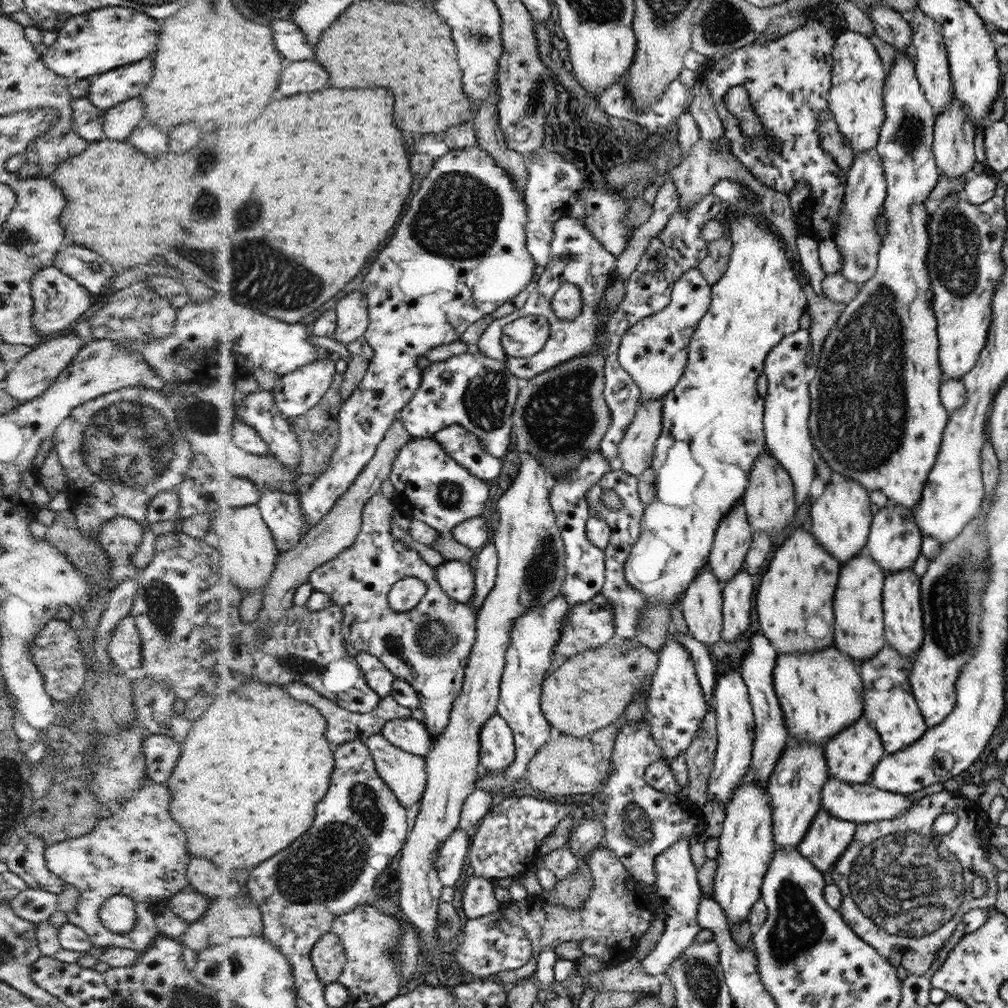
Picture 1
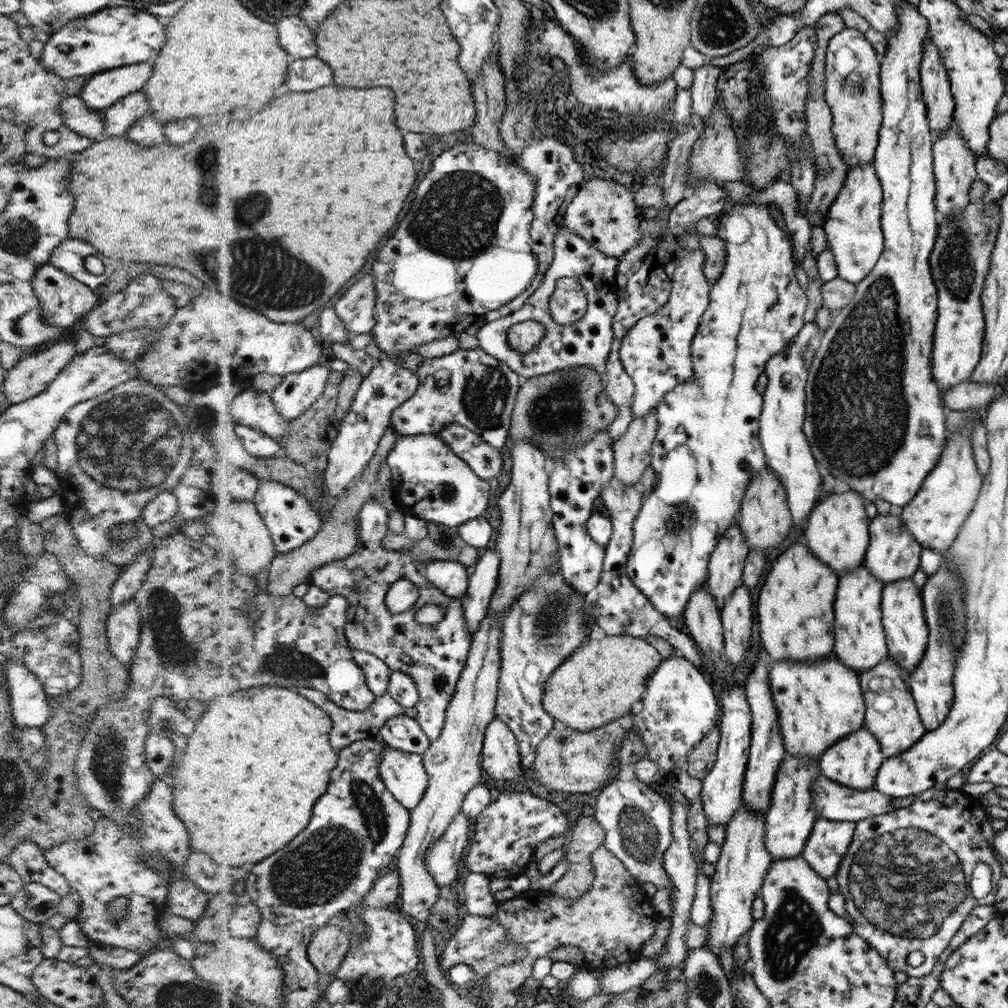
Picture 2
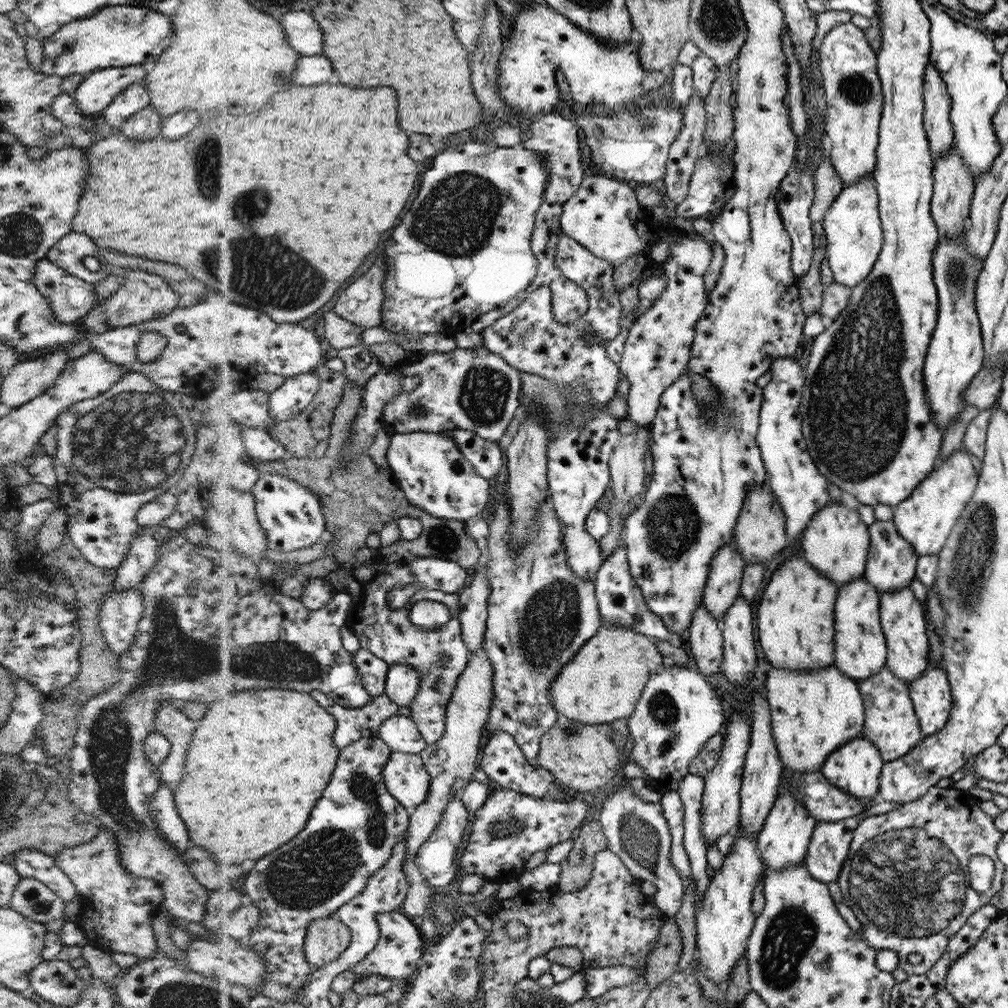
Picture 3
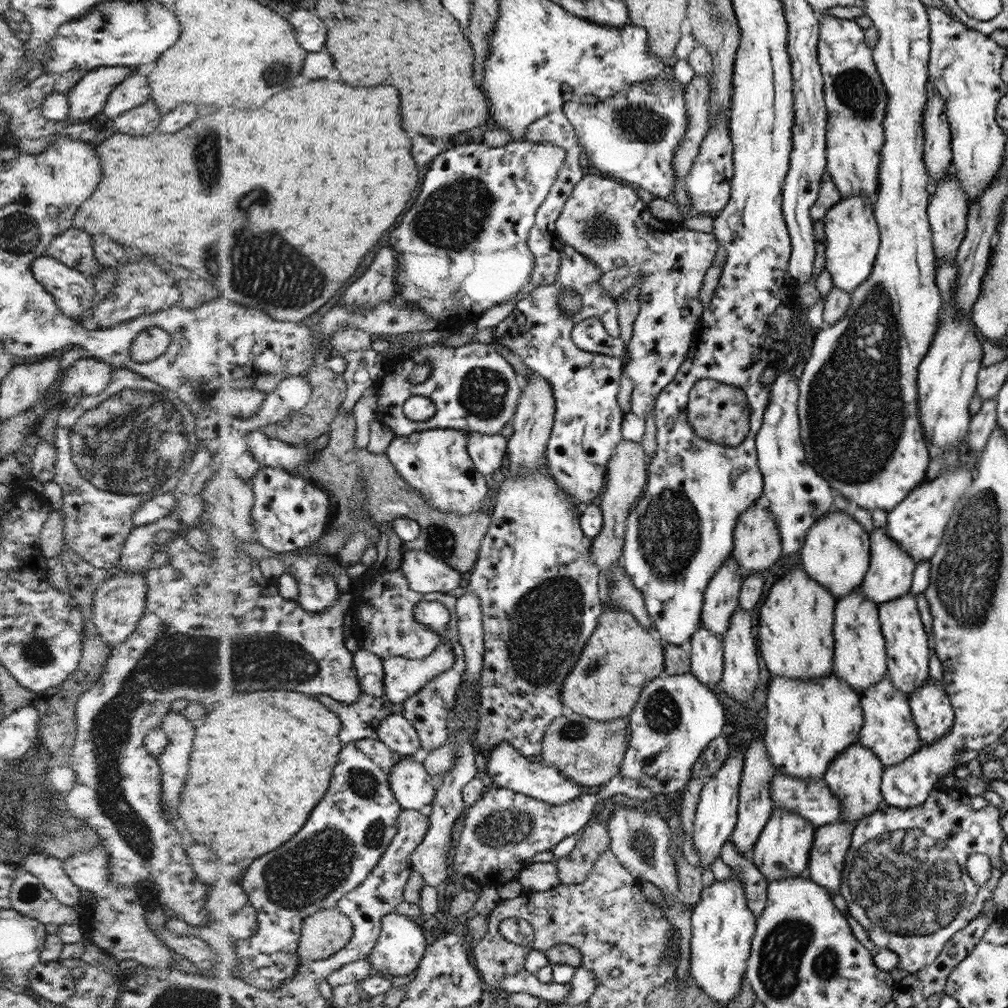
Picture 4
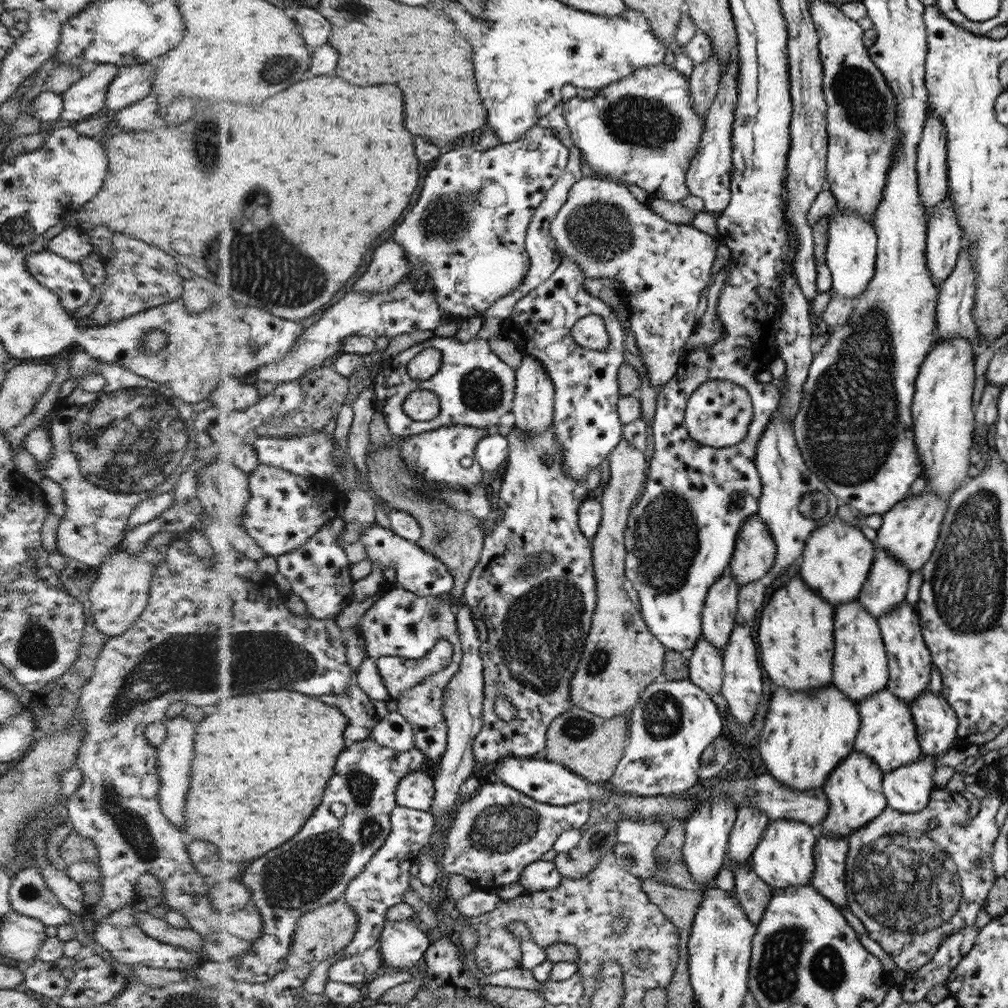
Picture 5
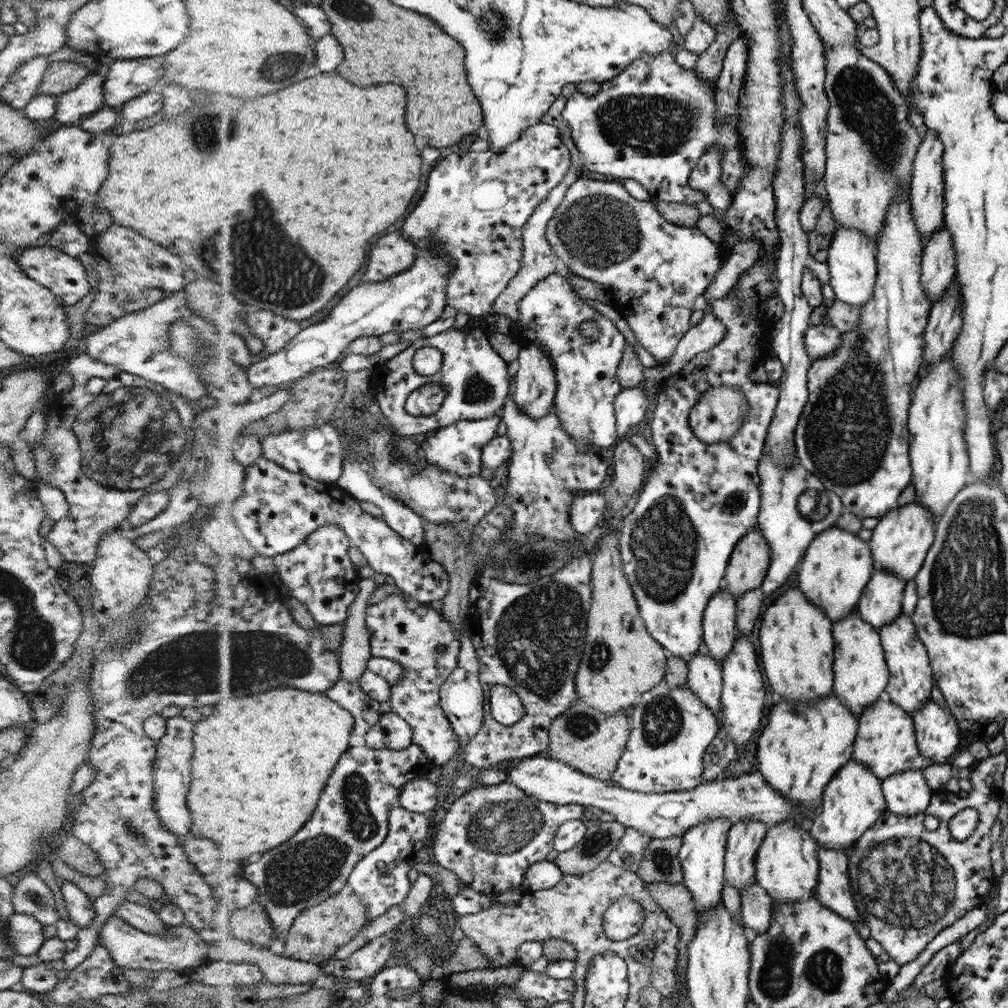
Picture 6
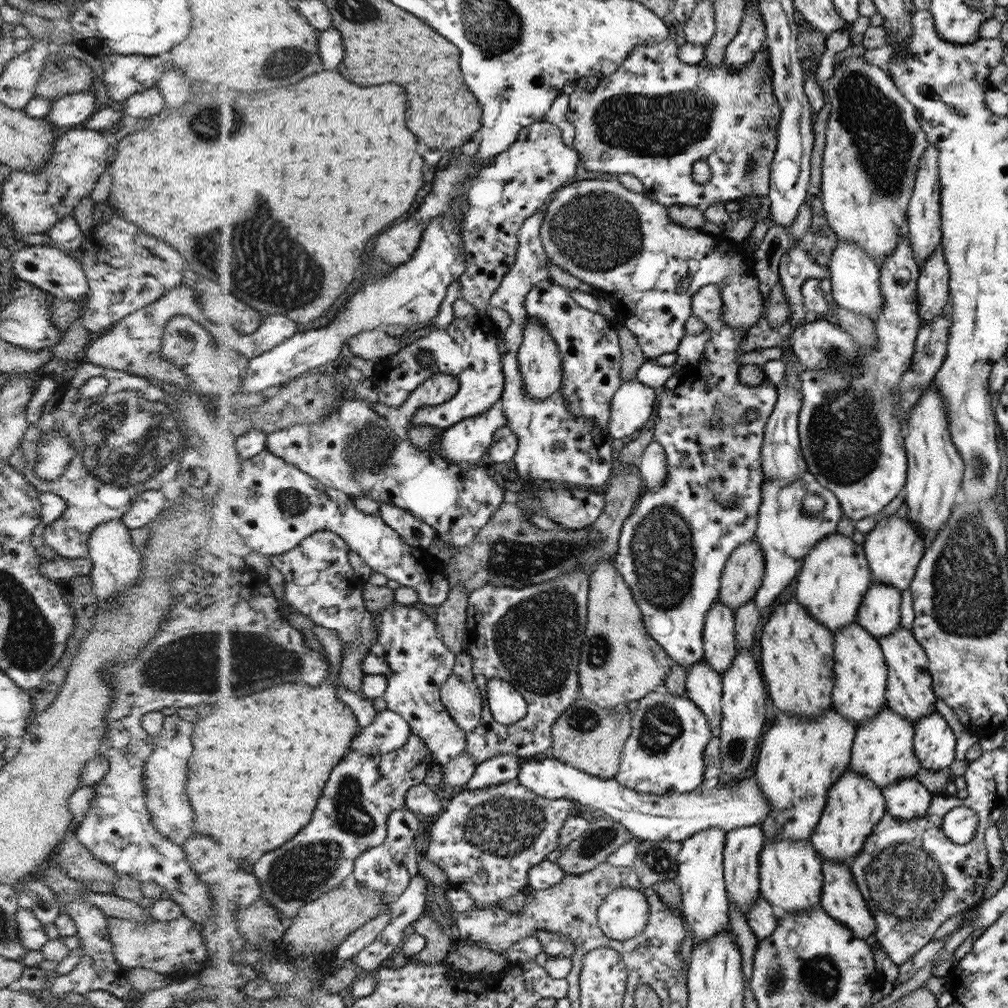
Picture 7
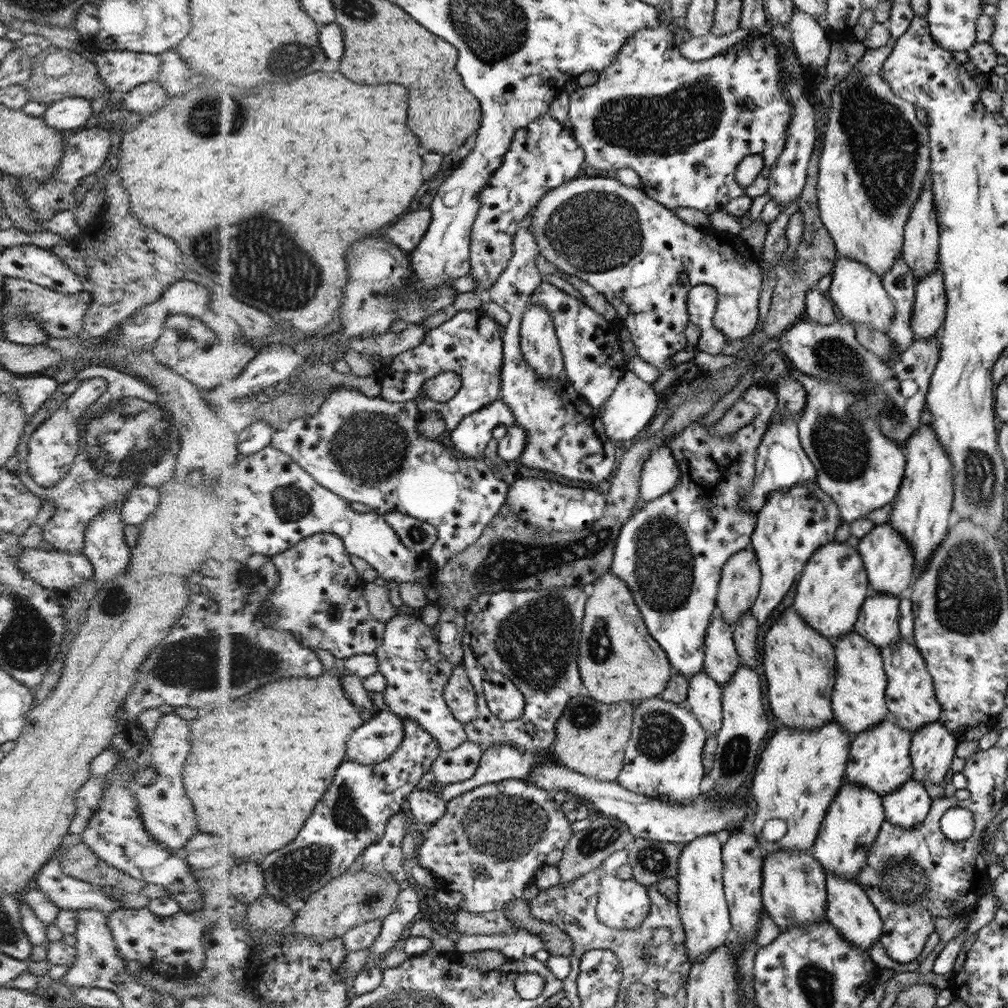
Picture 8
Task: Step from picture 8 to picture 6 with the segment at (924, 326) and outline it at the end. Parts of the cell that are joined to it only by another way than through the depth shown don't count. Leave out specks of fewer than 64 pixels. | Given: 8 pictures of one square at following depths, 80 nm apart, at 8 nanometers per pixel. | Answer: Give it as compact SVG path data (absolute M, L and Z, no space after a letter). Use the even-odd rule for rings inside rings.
M946 227L935 230L927 242L922 256L922 286L934 304L954 280L956 260L951 232Z

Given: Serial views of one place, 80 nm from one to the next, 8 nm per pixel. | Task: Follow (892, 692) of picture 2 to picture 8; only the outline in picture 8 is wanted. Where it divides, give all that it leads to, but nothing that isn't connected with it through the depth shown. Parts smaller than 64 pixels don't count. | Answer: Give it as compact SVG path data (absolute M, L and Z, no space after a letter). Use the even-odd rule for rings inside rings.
M889 714L889 718L883 723L856 735L855 743L852 744L851 760L847 763L847 781L872 789L881 797L902 787L915 771L910 753L914 737L900 728L892 717L894 716Z

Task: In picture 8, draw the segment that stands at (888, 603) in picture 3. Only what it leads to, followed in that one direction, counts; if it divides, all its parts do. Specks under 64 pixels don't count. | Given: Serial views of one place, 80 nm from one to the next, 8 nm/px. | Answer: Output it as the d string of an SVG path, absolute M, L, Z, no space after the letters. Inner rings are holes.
M901 636L899 643L884 647L883 668L888 674L887 705L891 709L890 715L894 716L892 720L900 728L913 735L942 719L942 708L934 696L930 670L926 670L923 654L915 644L908 643Z

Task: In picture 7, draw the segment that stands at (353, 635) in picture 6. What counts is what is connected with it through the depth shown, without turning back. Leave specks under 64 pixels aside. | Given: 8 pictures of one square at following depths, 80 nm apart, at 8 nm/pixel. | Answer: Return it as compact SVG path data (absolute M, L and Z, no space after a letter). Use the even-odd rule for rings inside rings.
M356 645L355 647L348 647L348 650L343 654L343 667L341 668L340 682L344 684L344 687L369 698L363 689L365 677L364 672L364 659L368 658L368 655L372 653L369 648L364 645Z

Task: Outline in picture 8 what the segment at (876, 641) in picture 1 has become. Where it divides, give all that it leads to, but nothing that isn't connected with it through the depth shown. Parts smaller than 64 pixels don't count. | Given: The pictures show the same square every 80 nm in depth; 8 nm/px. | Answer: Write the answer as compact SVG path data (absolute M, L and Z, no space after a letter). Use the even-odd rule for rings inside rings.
M853 631L842 639L834 640L836 648L836 686L832 693L832 708L834 720L852 736L874 728L884 722L884 716L890 714L884 704L886 688L886 670L883 668L883 656L871 641L865 640L859 633Z

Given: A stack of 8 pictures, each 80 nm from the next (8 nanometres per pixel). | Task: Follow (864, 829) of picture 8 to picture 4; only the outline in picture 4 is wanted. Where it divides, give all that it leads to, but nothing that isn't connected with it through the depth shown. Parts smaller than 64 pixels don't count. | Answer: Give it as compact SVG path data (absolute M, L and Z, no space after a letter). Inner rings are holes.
M852 744L844 750L844 756L840 756L840 760L836 760L836 764L832 764L832 772L828 772L828 776L823 776L828 788L831 788L843 806L838 821L841 823L844 821L858 822L880 810L880 806L884 806L882 793L884 771L885 766L876 753L872 752L872 749L866 748L862 744Z

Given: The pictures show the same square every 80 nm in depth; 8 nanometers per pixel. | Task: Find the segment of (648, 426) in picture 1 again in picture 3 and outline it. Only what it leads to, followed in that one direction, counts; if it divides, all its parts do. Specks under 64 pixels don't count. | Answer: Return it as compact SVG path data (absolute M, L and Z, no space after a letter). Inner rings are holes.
M638 425L635 431L622 436L618 446L614 448L614 454L611 455L611 485L602 505L604 505L605 512L611 518L612 527L607 536L599 540L601 551L604 552L604 559L610 556L610 553L613 553L622 542L621 530L625 526L625 518L629 512L628 508L634 506L634 502L637 502L636 494L641 494L645 490L646 468L644 468L644 464L646 464L646 450L648 450L648 432L650 432L650 428Z

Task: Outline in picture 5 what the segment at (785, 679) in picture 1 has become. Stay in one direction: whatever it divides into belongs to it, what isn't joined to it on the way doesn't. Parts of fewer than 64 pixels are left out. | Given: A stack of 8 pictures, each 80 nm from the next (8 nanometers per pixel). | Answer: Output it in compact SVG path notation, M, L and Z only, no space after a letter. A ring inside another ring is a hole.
M836 685L811 691L778 687L772 694L758 748L768 774L797 791L822 788L830 772L854 750L861 714L854 701Z

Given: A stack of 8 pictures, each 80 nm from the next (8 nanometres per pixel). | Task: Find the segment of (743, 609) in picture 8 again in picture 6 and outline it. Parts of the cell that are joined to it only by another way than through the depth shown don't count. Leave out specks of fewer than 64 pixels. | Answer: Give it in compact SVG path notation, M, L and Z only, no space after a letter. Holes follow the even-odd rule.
M756 526L739 540L732 552L723 589L732 593L736 601L742 599L748 592L761 588L770 566L771 545Z

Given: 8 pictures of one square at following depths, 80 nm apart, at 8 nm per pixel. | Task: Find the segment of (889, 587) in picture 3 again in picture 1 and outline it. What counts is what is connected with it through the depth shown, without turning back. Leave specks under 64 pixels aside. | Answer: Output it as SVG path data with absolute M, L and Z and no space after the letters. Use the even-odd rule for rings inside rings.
M889 502L875 514L871 536L868 539L868 554L887 573L901 571L913 566L922 550L923 532L917 527L917 520L912 509L904 505Z

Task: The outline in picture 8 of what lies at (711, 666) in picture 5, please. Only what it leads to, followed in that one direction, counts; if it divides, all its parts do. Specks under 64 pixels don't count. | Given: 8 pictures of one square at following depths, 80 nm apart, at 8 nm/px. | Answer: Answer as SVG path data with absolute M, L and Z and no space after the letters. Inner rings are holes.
M706 671L688 678L690 690L685 704L708 734L717 737L723 726L723 689Z

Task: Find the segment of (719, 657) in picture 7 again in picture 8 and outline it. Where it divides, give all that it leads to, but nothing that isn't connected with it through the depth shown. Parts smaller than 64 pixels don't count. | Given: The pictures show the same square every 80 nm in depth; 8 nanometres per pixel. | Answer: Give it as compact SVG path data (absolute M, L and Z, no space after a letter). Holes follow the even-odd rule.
M718 607L714 612L711 628L706 640L706 668L708 676L714 679L721 688L735 676L741 661L737 654L733 640L733 630L726 621Z

